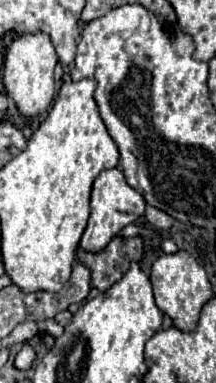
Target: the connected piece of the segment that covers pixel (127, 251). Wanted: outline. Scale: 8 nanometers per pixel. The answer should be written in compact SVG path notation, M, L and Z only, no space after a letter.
M115 236L107 244L107 248L99 254L83 252L79 248L79 260L91 270L93 286L97 286L99 290L107 290L111 282L117 282L123 276L123 272L129 268L129 262L141 260L141 256L143 256L141 238L121 240L119 236Z

